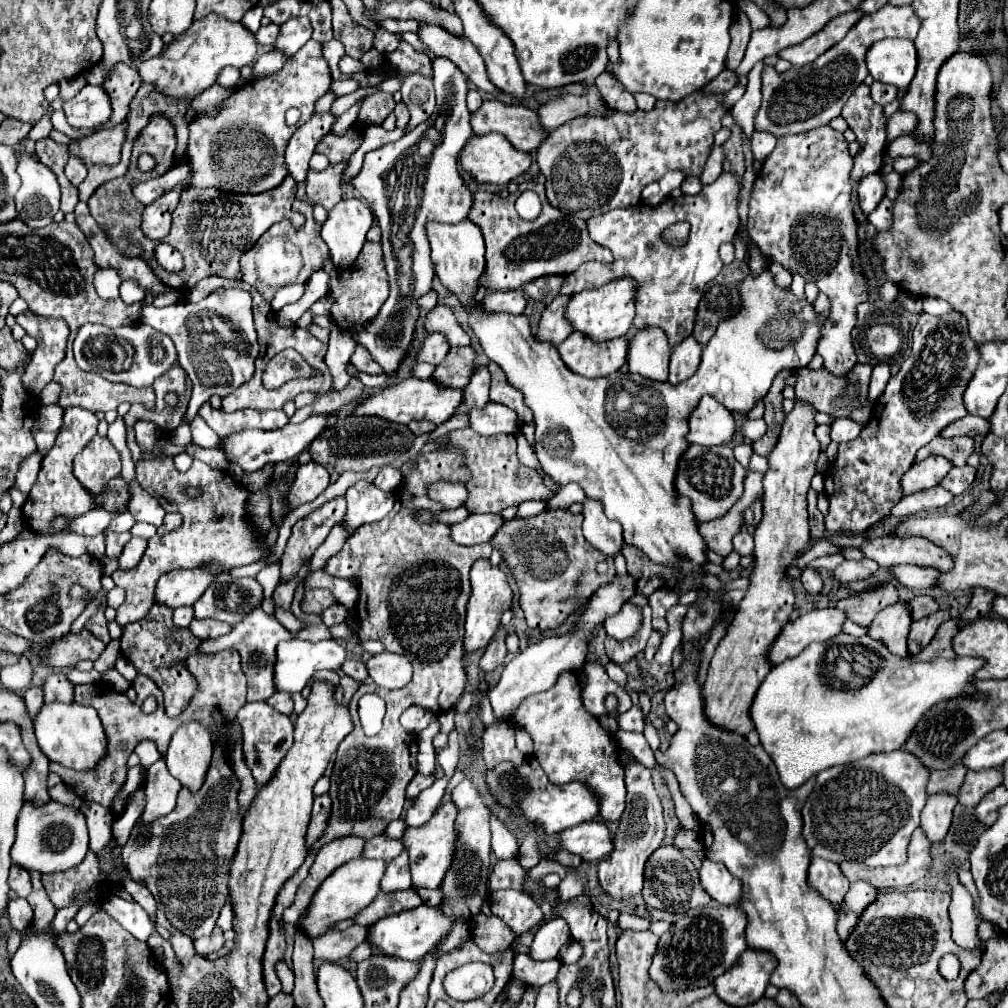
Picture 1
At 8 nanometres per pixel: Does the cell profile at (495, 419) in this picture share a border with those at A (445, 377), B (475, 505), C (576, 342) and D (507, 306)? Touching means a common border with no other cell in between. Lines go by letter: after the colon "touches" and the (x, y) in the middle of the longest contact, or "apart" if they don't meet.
A: apart
B: touches (489, 435)
C: apart
D: apart

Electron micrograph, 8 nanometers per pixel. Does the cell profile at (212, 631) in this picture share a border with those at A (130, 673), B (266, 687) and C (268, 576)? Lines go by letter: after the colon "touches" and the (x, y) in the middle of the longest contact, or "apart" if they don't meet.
A: apart
B: touches (217, 637)
C: apart

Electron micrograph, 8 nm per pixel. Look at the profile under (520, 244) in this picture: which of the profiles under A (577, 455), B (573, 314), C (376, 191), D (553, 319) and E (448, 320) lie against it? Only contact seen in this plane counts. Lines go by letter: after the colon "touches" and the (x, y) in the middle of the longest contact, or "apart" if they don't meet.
A: touches (484, 247)
B: apart
C: touches (471, 204)
D: apart
E: apart

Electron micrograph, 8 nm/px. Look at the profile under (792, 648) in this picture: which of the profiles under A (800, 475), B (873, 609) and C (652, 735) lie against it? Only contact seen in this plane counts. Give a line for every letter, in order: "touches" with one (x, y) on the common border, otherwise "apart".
A: touches (773, 642)
B: touches (840, 610)
C: apart

